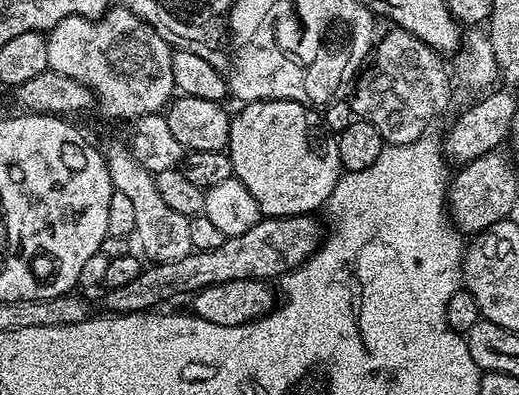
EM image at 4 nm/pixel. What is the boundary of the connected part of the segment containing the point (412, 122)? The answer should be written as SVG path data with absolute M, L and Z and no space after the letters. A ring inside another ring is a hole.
M397 26L390 30L384 39L382 36L376 42L373 58L356 78L353 84L355 96L350 96L349 102L360 120L377 129L384 144L405 145L424 138L430 132L427 130L431 122L446 113L451 103L451 75L440 52L413 37L413 33Z

